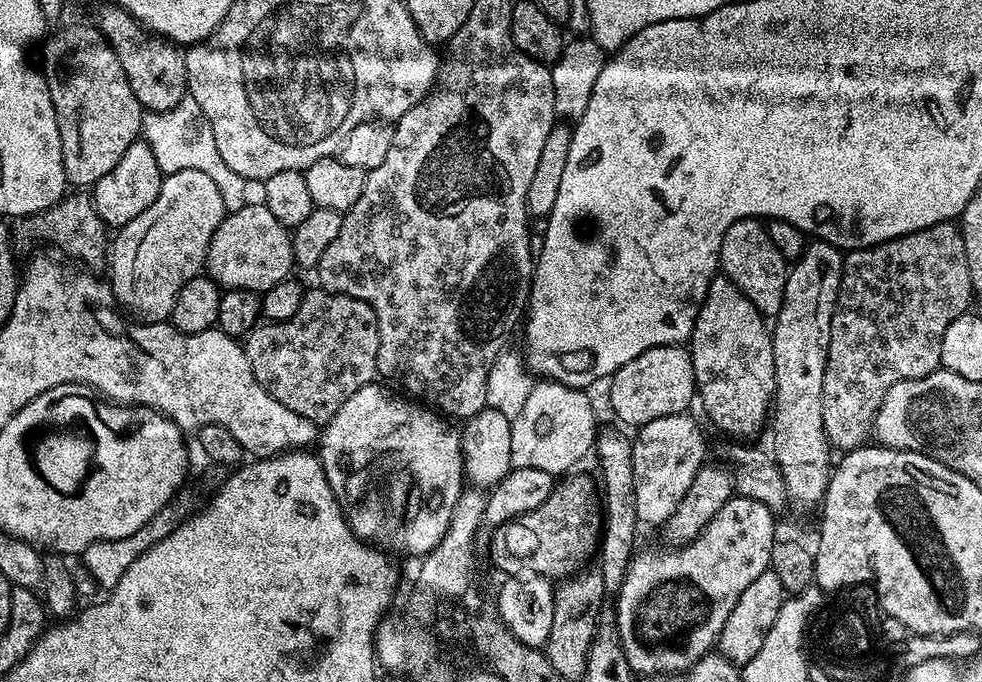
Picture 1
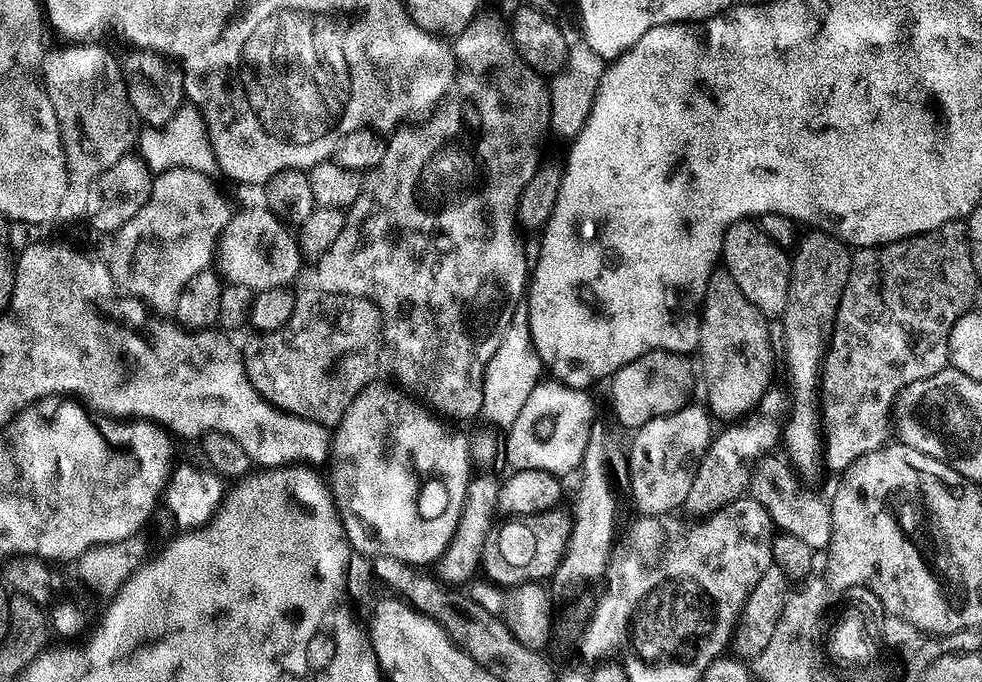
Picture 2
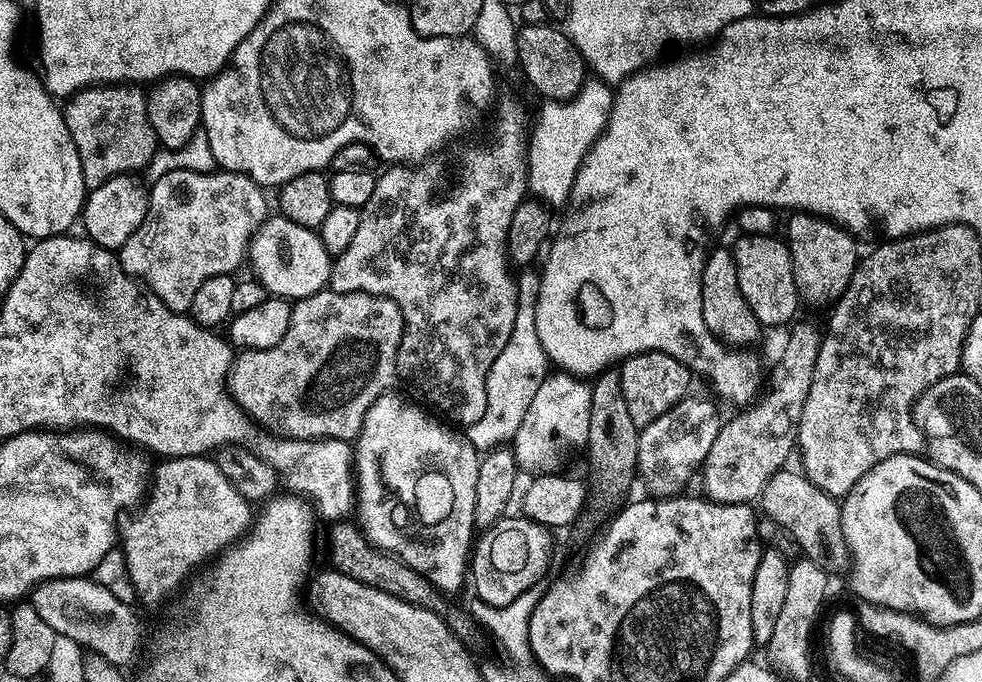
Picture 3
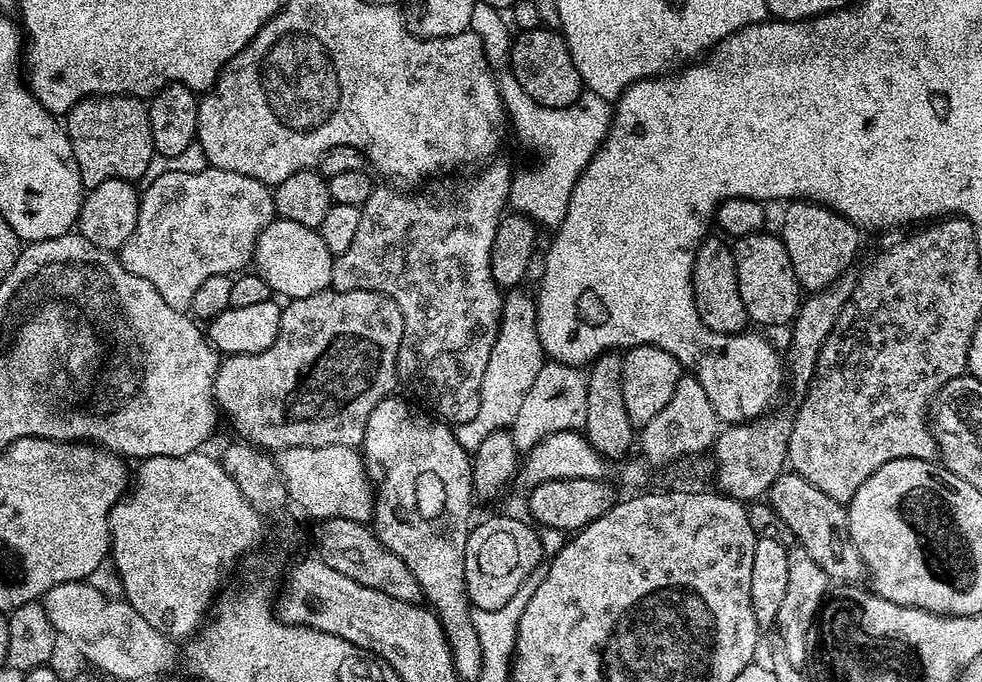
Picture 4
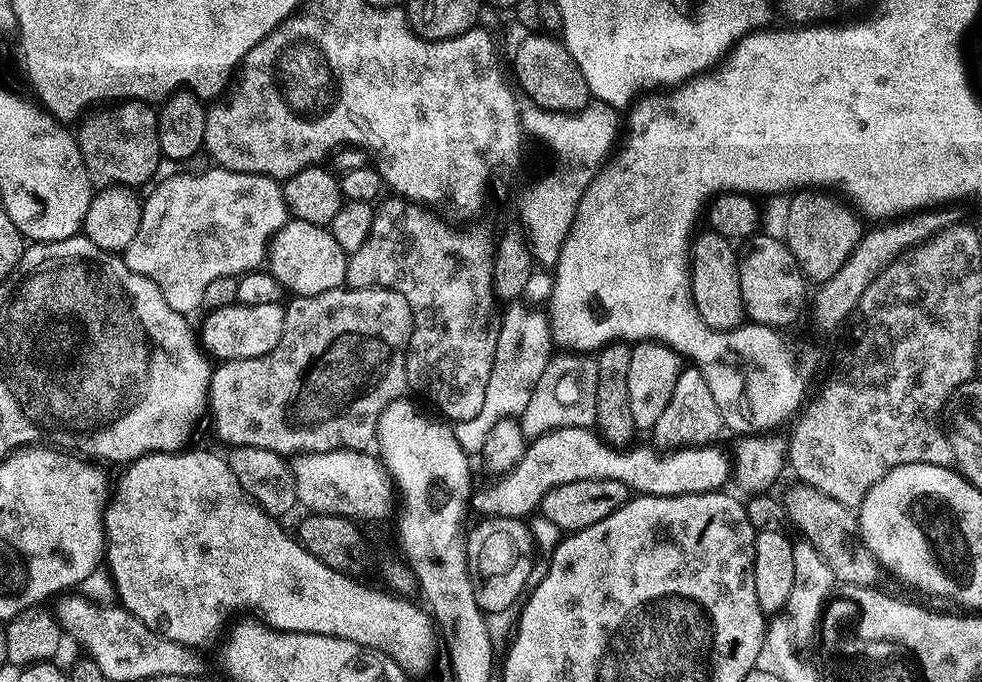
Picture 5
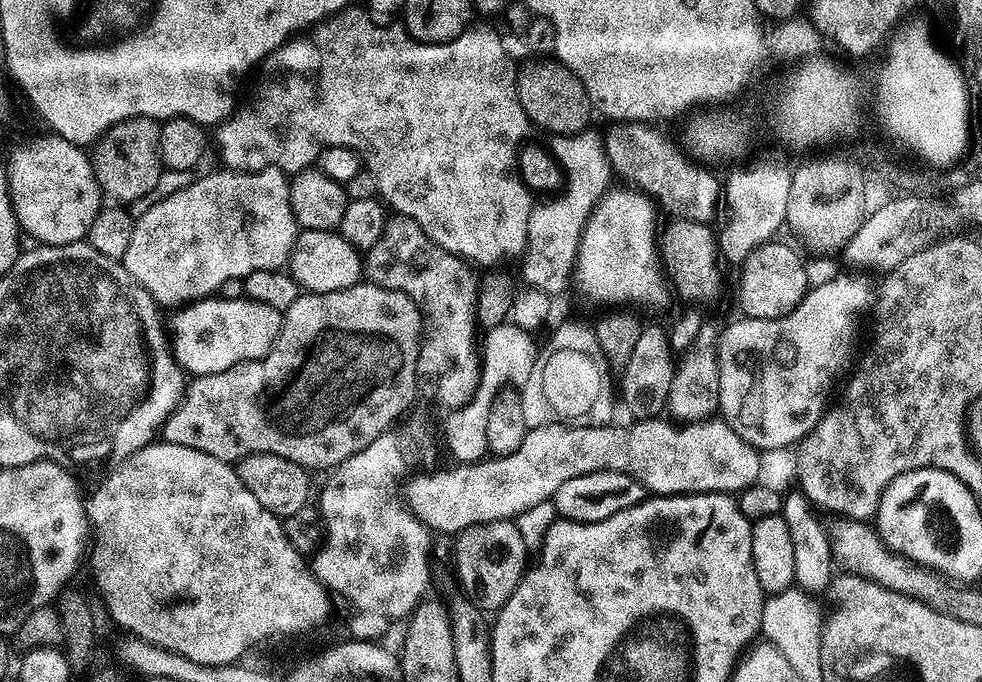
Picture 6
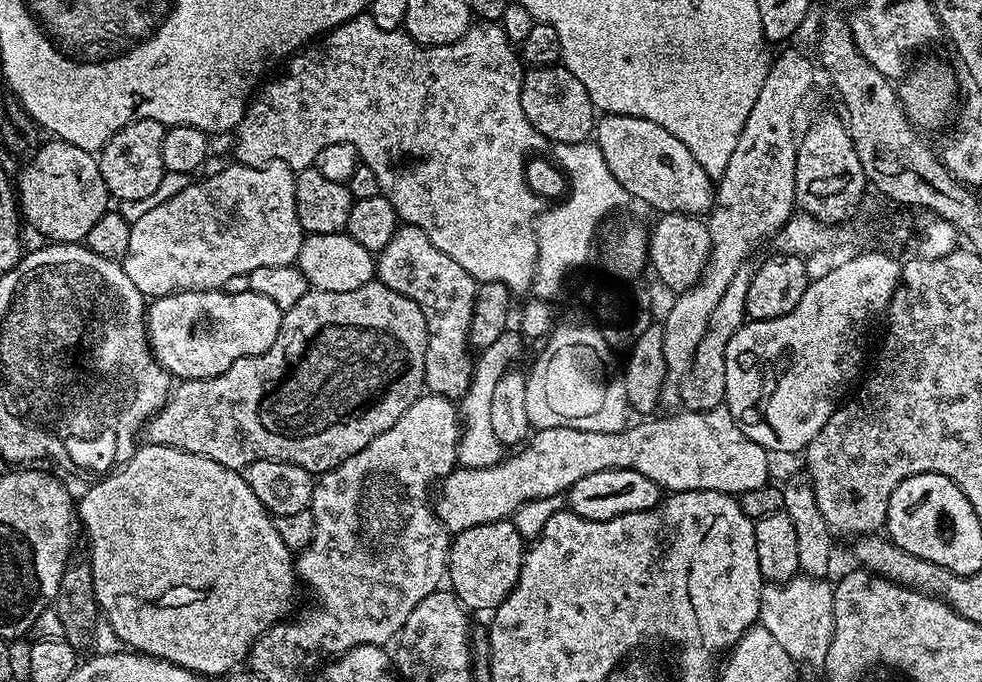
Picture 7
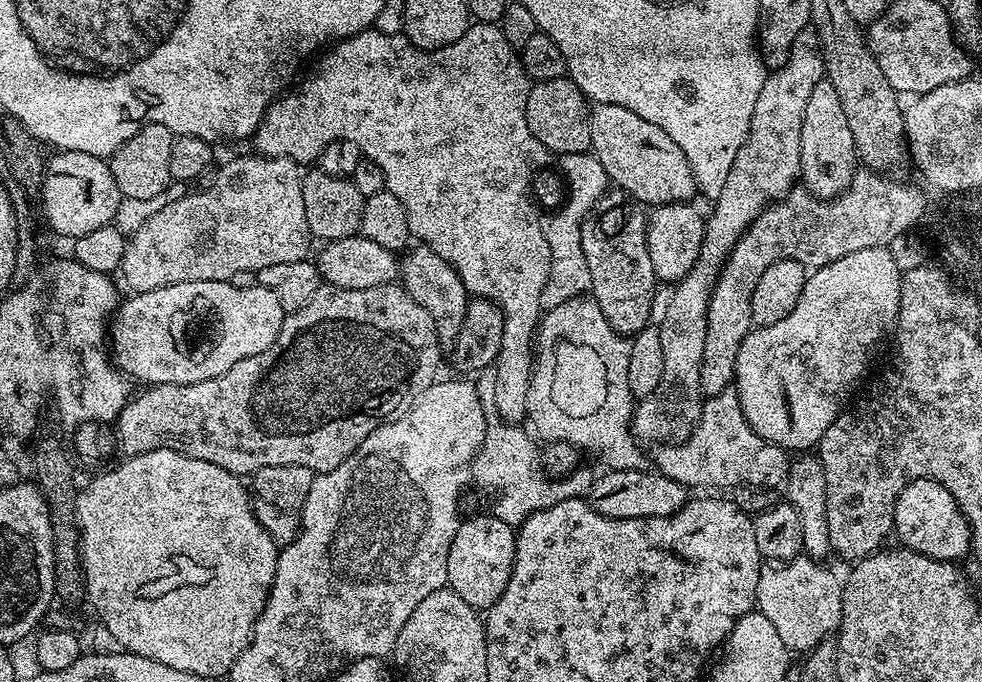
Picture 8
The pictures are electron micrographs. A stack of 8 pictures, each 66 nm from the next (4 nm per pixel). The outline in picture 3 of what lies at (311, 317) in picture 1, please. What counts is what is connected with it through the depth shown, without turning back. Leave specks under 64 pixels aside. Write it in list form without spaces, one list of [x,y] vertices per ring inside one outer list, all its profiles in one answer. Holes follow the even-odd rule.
[[[325,290],[315,292],[306,298],[295,301],[292,304],[290,314],[290,326],[286,334],[282,334],[282,342],[269,348],[249,348],[241,351],[233,359],[232,370],[228,374],[226,381],[228,391],[236,400],[236,405],[240,407],[247,416],[251,416],[261,429],[267,430],[281,438],[291,438],[293,440],[346,440],[355,441],[364,421],[364,414],[368,407],[373,404],[379,396],[384,395],[393,387],[392,383],[397,383],[396,374],[396,351],[400,345],[400,338],[404,333],[404,319],[398,310],[398,306],[393,300],[388,300],[385,296],[371,296],[368,292],[334,292]]]

